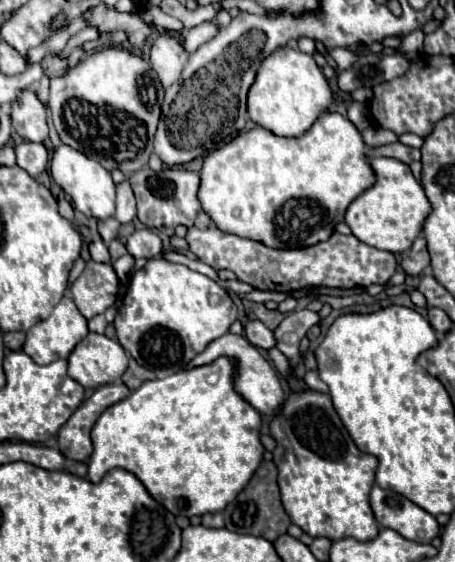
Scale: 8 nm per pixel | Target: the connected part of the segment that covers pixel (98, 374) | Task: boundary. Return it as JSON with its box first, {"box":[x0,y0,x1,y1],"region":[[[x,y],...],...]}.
{"box":[69,332,127,388],"region":[[[91,332],[69,356],[69,376],[83,388],[97,388],[121,378],[127,370],[123,346],[105,334]]]}

